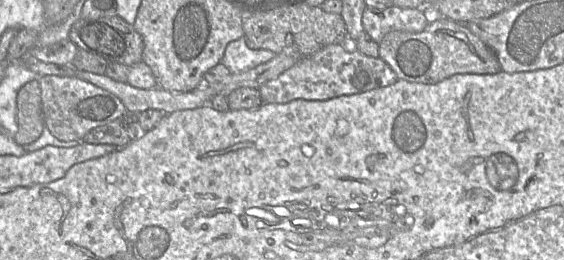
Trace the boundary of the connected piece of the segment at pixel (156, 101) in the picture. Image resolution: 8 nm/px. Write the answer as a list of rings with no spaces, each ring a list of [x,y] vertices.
[[[77,69],[75,77],[86,80],[116,95],[126,111],[142,112],[156,109],[170,114],[185,109],[195,109],[209,102],[213,96],[208,86],[200,86],[193,91],[172,92],[160,87],[151,89],[136,88],[127,82],[119,82],[107,75],[99,75]]]

